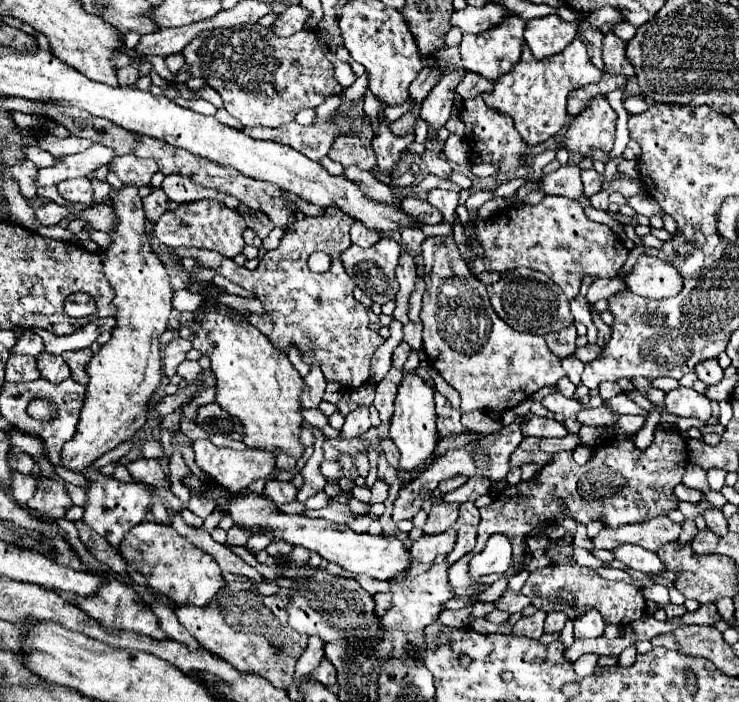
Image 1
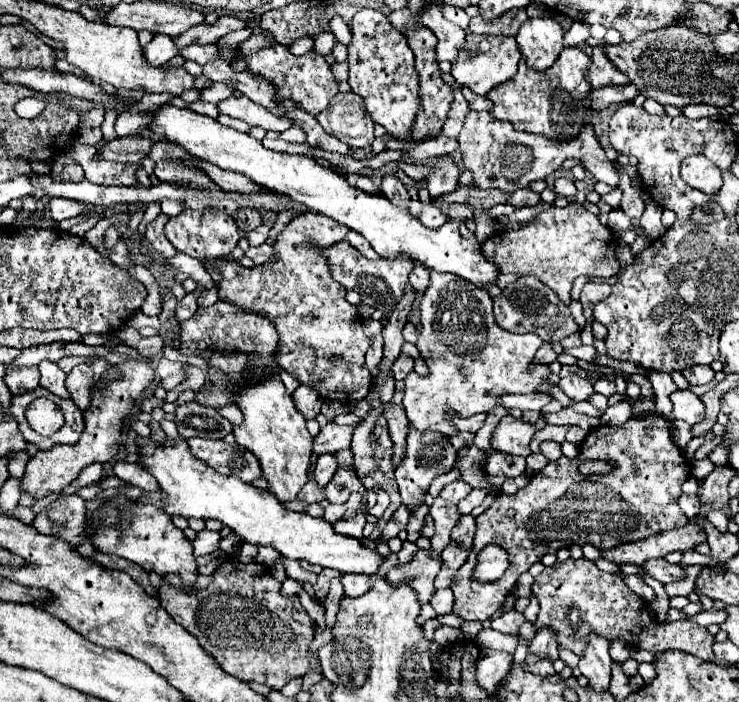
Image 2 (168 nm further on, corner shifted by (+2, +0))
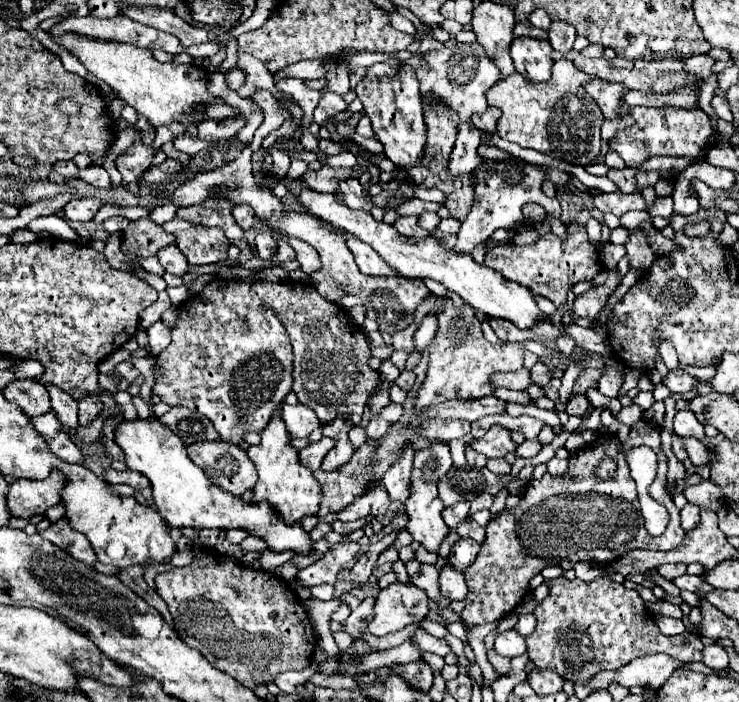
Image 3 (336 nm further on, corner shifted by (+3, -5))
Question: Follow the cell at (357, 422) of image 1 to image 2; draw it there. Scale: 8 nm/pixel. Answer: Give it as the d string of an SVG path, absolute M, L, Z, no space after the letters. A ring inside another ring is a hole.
M329 422L327 426L321 428L319 436L313 440L313 452L325 454L325 452L347 450L351 446L353 430L355 430L353 426L339 426L335 422Z

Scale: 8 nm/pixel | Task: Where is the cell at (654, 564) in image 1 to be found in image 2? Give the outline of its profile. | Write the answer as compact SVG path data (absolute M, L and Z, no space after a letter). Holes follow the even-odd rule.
M663 558L657 560L649 560L643 566L643 572L649 572L653 578L657 578L661 584L669 584L669 582L679 582L685 578L685 570L679 564L669 564Z

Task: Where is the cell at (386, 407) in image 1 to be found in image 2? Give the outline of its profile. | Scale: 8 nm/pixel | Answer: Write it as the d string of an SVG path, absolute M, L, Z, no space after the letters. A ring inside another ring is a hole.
M393 402L385 404L385 412L383 416L387 418L387 426L389 426L389 434L393 440L393 468L397 468L397 464L401 464L401 460L405 458L405 440L409 434L409 420L405 416L405 410L401 406L395 406Z

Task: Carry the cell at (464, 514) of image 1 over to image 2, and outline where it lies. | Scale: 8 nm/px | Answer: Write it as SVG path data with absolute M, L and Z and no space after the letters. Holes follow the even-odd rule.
M463 516L459 524L451 532L451 540L457 542L459 546L471 550L473 548L473 536L475 536L475 518L473 516Z

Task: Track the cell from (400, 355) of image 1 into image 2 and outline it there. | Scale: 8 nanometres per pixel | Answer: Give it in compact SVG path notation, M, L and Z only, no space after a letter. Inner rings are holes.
M401 354L393 364L393 376L395 380L405 380L405 376L413 370L413 360L405 354Z

